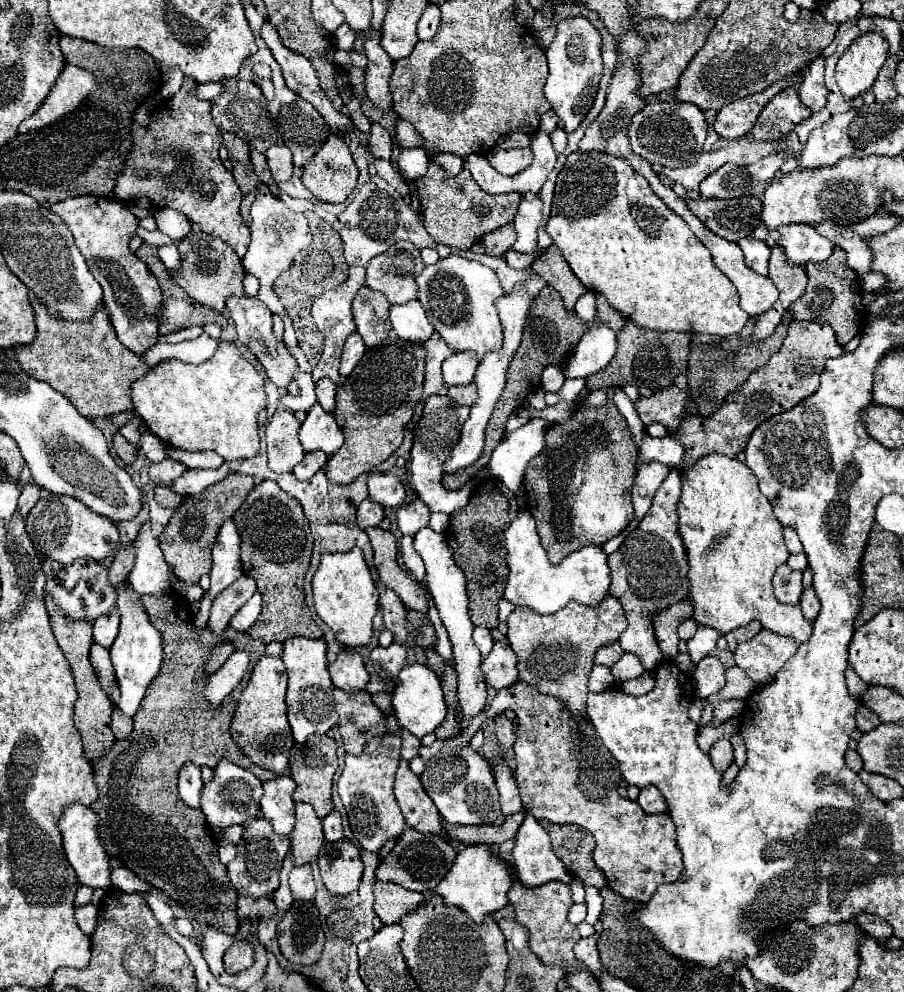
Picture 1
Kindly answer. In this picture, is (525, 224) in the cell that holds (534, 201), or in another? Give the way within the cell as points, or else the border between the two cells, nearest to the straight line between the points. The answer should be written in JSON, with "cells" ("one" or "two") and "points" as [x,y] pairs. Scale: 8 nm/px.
{"cells":"one","points":[[533,213]]}

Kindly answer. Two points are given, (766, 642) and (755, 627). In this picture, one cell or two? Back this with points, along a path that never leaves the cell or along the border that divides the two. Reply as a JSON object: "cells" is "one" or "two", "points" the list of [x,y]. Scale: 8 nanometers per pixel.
{"cells":"two","points":[[733,655],[740,644],[751,640],[756,634],[761,633],[763,629]]}

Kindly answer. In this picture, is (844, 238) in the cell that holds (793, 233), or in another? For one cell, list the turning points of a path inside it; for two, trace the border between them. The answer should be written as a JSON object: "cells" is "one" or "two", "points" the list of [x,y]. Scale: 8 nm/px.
{"cells":"two","points":[[813,225],[813,227],[816,229],[816,232],[818,232],[820,236],[828,238],[828,240],[831,240],[835,244],[835,246]]}

